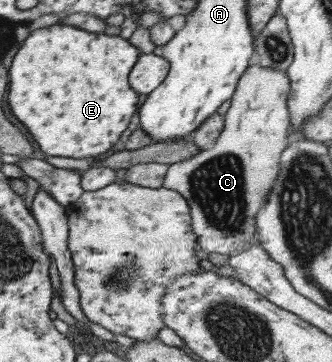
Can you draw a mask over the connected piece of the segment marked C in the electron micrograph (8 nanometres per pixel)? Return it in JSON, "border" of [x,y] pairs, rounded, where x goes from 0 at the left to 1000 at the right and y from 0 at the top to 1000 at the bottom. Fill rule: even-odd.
{"border":[[[756,171],[714,221],[708,251],[690,276],[690,298],[675,318],[669,359],[645,395],[605,414],[569,442],[512,453],[488,517],[539,533],[563,561],[572,588],[578,644],[590,652],[590,682],[623,699],[702,710],[723,702],[726,688],[780,671],[768,657],[768,588],[798,555],[798,528],[810,528],[810,506],[828,494],[828,472],[840,470],[846,417],[877,390],[870,376],[870,309],[864,309],[864,257],[870,215],[858,193],[786,185]]]}

